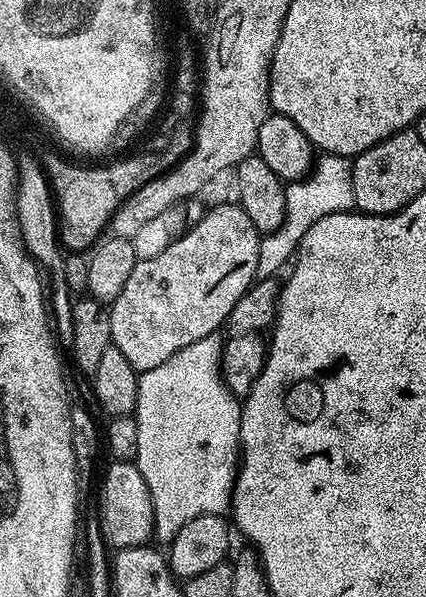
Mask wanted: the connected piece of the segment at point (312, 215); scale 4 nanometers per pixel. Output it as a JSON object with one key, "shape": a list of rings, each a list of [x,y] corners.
{"shape":[[[320,154],[314,160],[313,170],[301,179],[288,182],[285,186],[285,219],[278,231],[264,234],[257,249],[256,276],[275,277],[280,273],[279,266],[294,256],[299,244],[309,233],[311,226],[329,213],[350,211],[355,207],[353,197],[352,160],[346,155]]]}

